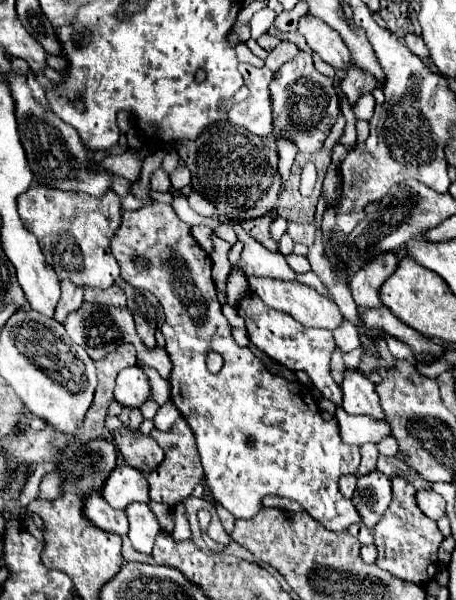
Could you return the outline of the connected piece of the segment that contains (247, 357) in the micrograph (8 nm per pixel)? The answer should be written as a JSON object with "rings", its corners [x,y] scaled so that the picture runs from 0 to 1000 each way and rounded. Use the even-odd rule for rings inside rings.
{"rings":[[[336,337],[292,353],[274,350],[265,377],[243,400],[243,420],[265,443],[265,463],[296,480],[322,480],[357,510],[362,583],[379,607],[371,630],[375,667],[428,723],[454,810],[463,813],[471,833],[480,833],[480,840],[515,863],[555,863],[577,847],[572,837],[581,827],[625,827],[656,837],[669,853],[700,867],[717,883],[748,887],[765,873],[787,870],[779,843],[757,833],[739,813],[739,800],[752,790],[774,790],[783,783],[792,770],[787,743],[770,743],[748,733],[739,700],[713,700],[704,693],[695,667],[673,643],[599,627],[542,577],[524,577],[511,567],[507,543],[489,527],[471,490],[463,430],[419,393],[419,377],[393,367],[371,340],[353,337]],[[287,423],[322,423],[318,430],[327,430],[327,447],[318,453],[300,453]],[[458,587],[476,587],[489,597],[489,613],[476,623],[454,617]],[[542,730],[559,737],[555,747],[537,743]]]}

